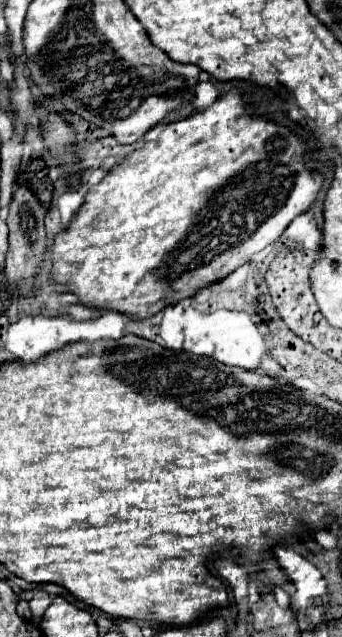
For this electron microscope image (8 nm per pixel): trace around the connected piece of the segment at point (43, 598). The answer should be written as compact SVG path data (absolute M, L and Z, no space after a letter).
M37 589L33 599L29 601L29 605L31 605L31 615L33 617L43 617L47 607L51 605L51 595L47 591L43 591L43 589Z

